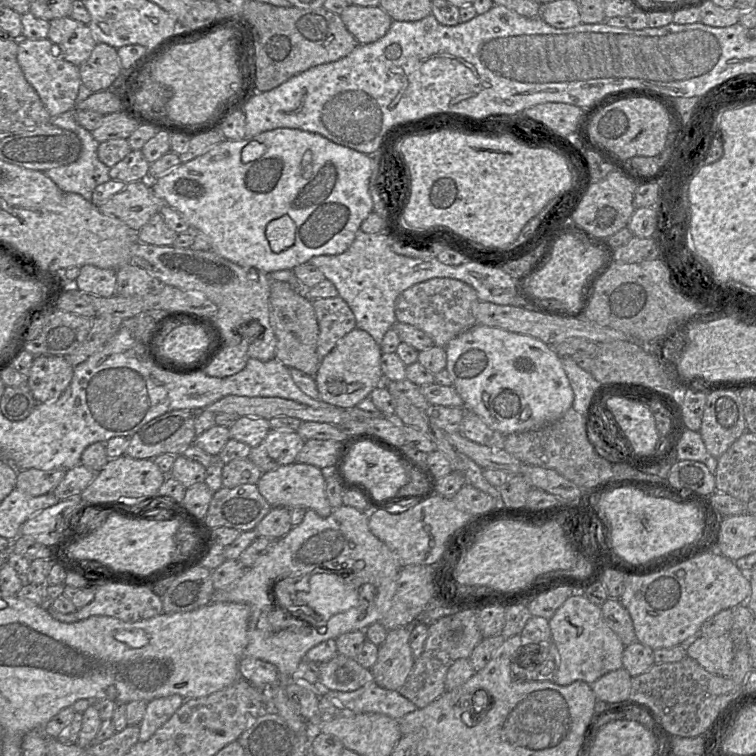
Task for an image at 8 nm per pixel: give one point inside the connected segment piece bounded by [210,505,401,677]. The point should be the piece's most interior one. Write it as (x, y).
(328, 576)

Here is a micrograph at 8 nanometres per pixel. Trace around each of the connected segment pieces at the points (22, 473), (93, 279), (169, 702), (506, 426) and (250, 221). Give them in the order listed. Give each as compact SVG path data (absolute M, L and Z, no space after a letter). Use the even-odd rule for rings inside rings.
M36 468L19 470L16 488L32 496L41 496L53 492L54 488L63 480L67 471L63 469L40 470Z
M93 265L80 268L79 276L72 285L87 294L99 297L112 297L116 294L116 269L102 269Z
M178 694L148 701L144 717L139 724L139 741L147 741L183 703L184 698Z
M477 324L450 340L445 350L446 369L465 408L504 435L540 429L572 407L574 393L561 357L537 338Z
M278 128L260 133L252 138L240 141L224 140L186 163L151 181L155 195L163 199L168 206L175 209L190 225L209 238L211 250L219 256L242 267L251 267L270 274L281 270L293 270L296 266L307 263L311 258L320 255L339 255L345 252L355 240L362 222L373 212L373 201L369 192L370 177L372 175L372 159L369 155L354 149L336 144L331 140L315 133L300 129ZM282 216L289 216L296 224L295 243L281 253L274 253L265 235L267 225Z

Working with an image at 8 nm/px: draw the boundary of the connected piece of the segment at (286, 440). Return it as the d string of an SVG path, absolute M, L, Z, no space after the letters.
M271 429L258 446L252 447L249 458L262 472L268 472L296 462L305 441L297 431Z

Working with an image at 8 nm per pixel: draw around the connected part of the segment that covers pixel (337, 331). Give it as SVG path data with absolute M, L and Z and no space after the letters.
M339 295L312 301L319 326L318 355L322 359L336 343L356 327L356 319L346 301Z

